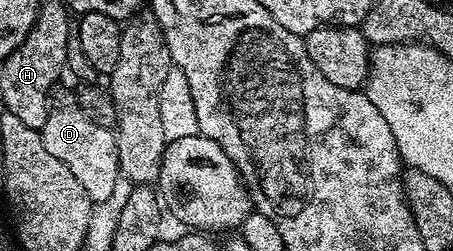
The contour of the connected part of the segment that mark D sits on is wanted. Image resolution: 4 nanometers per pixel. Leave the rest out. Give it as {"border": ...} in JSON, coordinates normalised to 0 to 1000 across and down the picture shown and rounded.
{"border":[[[159,363],[130,367],[115,402],[104,486],[86,514],[95,582],[104,582],[106,606],[130,629],[130,645],[139,645],[157,693],[166,693],[199,805],[216,813],[245,781],[245,757],[269,713],[256,522],[201,486],[201,470],[192,470],[188,442],[170,418],[168,378]]]}

